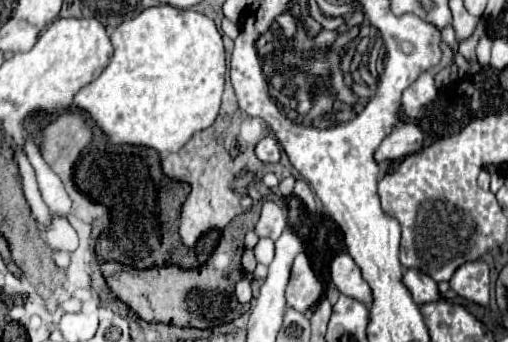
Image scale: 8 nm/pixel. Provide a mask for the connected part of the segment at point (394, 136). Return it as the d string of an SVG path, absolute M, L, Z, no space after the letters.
M402 122L382 140L378 150L374 152L374 160L376 162L400 160L406 154L414 154L422 150L422 142L424 142L424 134L418 128L418 124Z

